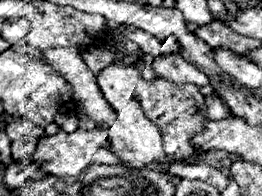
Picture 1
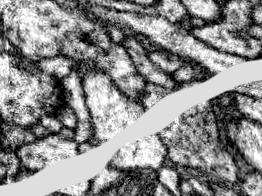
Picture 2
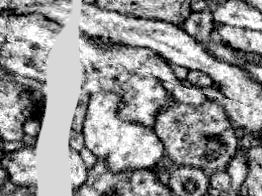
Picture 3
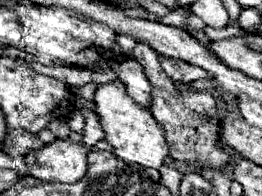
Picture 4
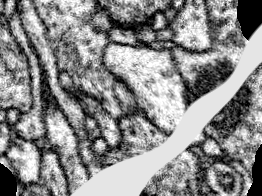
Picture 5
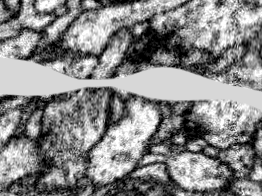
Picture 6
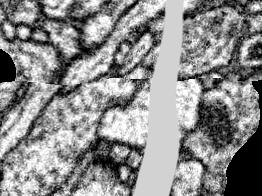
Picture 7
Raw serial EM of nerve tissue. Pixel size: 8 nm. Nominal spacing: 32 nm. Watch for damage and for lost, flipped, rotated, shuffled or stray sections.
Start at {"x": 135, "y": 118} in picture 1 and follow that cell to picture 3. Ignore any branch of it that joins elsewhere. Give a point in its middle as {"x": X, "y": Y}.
{"x": 123, "y": 147}

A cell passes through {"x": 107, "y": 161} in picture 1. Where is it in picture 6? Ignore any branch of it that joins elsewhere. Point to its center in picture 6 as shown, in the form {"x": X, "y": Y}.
{"x": 192, "y": 169}

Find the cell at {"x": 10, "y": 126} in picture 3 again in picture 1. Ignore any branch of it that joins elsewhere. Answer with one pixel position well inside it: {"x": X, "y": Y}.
{"x": 33, "y": 90}

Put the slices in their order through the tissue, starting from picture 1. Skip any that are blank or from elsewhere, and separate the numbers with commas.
1, 6, 4, 2, 5, 7, 3

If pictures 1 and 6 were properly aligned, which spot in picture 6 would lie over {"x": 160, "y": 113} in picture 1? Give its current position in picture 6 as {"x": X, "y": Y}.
{"x": 87, "y": 131}

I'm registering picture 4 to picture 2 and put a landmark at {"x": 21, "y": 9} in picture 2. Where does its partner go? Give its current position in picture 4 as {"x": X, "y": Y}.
{"x": 41, "y": 28}

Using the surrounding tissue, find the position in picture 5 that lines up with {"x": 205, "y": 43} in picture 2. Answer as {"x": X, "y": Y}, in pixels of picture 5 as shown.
{"x": 61, "y": 164}

